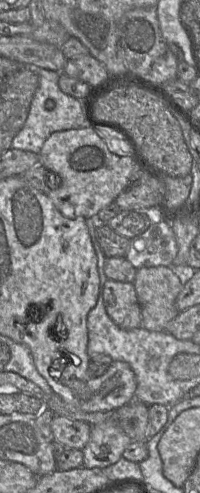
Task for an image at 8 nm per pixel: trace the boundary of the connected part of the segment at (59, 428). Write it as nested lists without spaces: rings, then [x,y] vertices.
[[[54,416],[51,422],[51,430],[55,441],[65,448],[82,450],[90,439],[91,425],[88,423],[72,420],[63,416]]]

